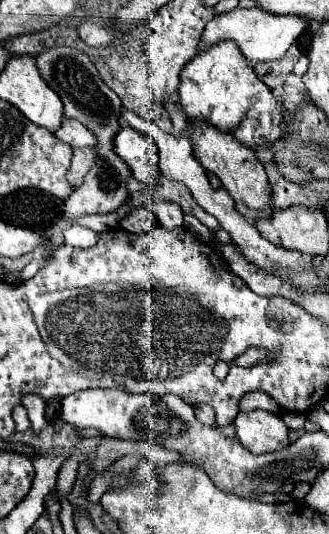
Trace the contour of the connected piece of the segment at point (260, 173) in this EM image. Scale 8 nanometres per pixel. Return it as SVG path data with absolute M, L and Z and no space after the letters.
M190 123L190 137L194 141L194 155L202 163L202 167L210 173L214 173L228 195L234 199L236 211L248 221L256 223L260 219L268 219L272 215L272 185L266 177L264 165L258 161L256 153L250 151L248 147L240 145L232 135L222 133L218 129L212 129L210 125L204 123Z

